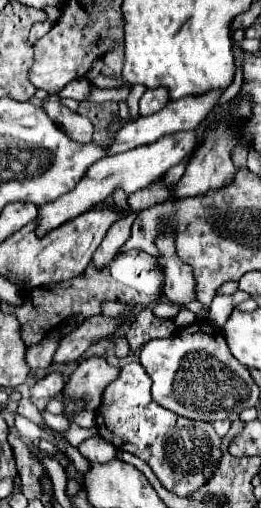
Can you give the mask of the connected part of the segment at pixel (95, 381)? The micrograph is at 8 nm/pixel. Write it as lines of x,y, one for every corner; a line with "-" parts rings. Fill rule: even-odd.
90,357
84,359
76,371
70,375
70,379
66,381
62,393
64,399
68,401
84,401
84,409
96,411
102,399
104,389
116,381
120,375
118,367
108,365
104,359
100,357

